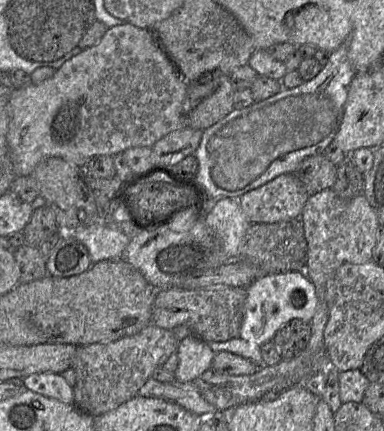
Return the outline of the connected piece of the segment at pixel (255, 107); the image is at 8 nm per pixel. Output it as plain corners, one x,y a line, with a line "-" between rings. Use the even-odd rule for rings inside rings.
342,44
331,53
327,64
313,79
295,88
282,87
277,94
265,100
253,102
245,108
233,109
218,122
203,130
200,144
193,154
198,161
198,171
195,178
191,179
202,197
198,208
206,210
210,201
221,198
241,197
281,174
295,173
305,158
321,154
339,131
348,88
355,75
356,71
348,58
348,47

